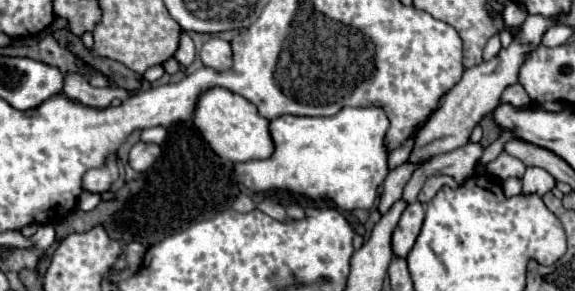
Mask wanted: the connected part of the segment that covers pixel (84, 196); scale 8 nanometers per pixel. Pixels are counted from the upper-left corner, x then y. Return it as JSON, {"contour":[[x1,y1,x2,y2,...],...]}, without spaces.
{"contour":[[83,191,83,193,79,195,77,207,79,207,81,211,91,211,91,209,95,209,95,207,99,205,99,201,101,201,101,195,99,195,99,193,89,193,89,191]]}

